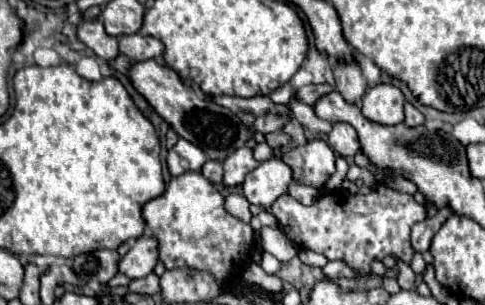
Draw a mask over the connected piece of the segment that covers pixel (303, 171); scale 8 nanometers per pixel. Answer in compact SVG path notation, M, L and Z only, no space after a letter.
M311 140L299 148L283 148L283 162L293 168L293 178L299 184L321 188L335 172L335 156L325 140Z

